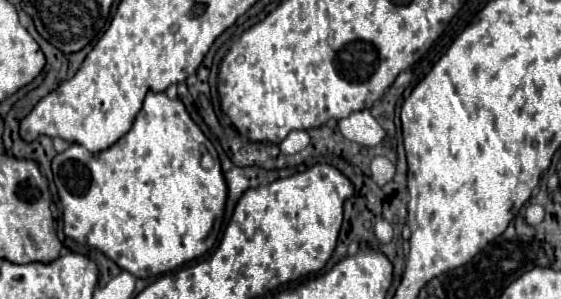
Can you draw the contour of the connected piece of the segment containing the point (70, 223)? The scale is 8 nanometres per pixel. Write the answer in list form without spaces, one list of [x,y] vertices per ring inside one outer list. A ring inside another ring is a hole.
[[[149,92],[133,128],[111,148],[89,154],[83,146],[71,144],[53,158],[53,180],[63,204],[65,236],[99,248],[119,268],[137,278],[155,278],[201,258],[217,242],[217,220],[223,220],[227,184],[219,160],[211,170],[201,168],[201,144],[207,138],[191,120],[181,100],[169,100],[165,92]]]

